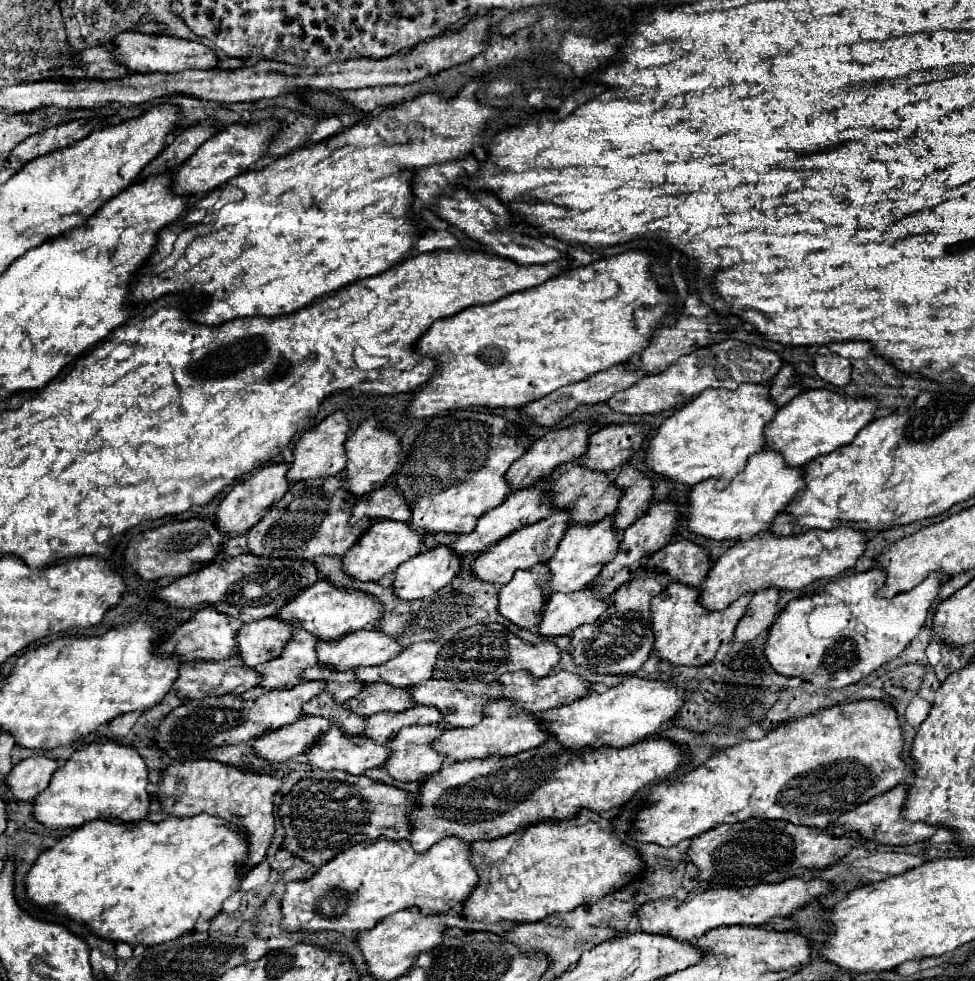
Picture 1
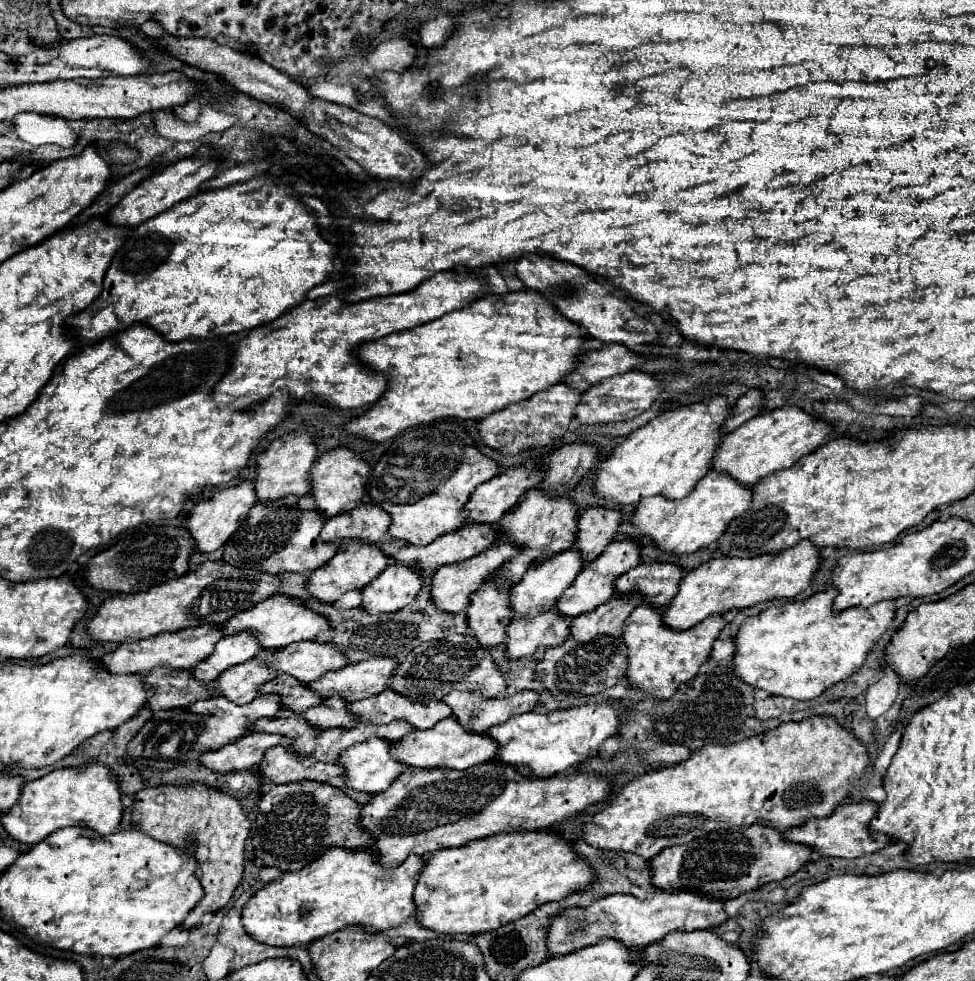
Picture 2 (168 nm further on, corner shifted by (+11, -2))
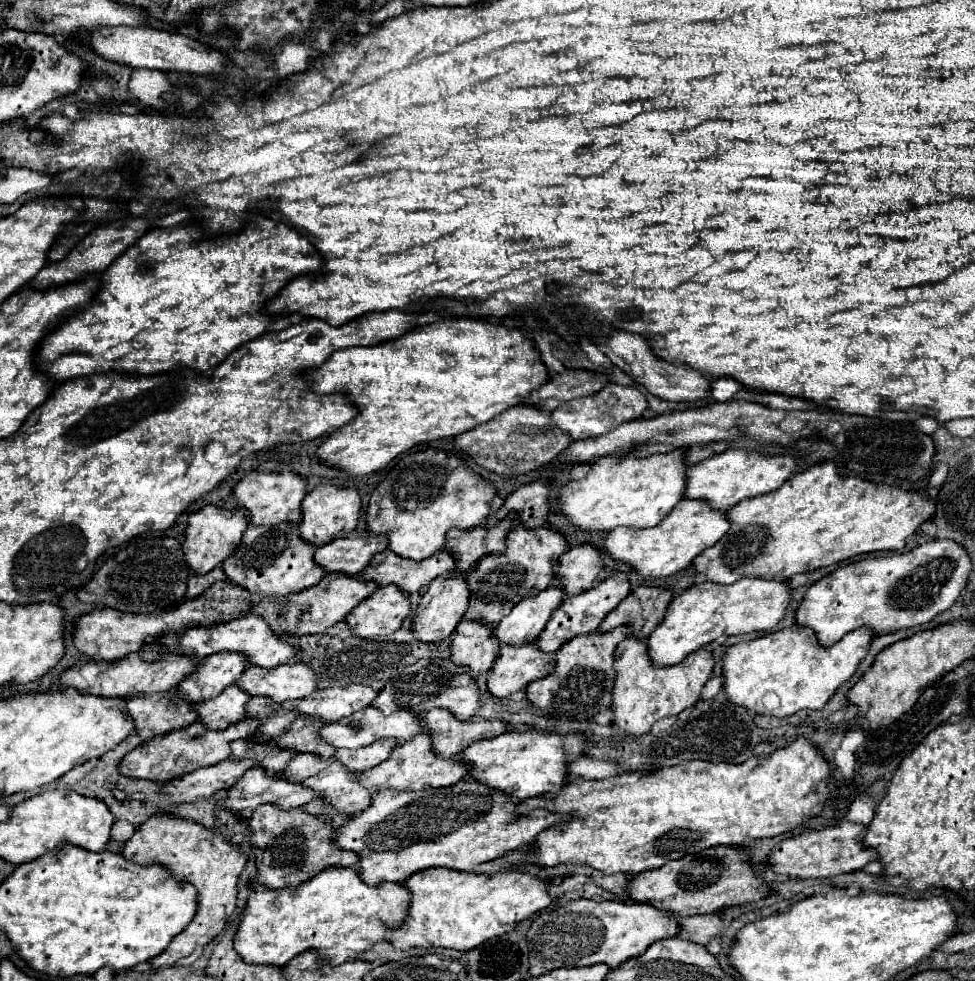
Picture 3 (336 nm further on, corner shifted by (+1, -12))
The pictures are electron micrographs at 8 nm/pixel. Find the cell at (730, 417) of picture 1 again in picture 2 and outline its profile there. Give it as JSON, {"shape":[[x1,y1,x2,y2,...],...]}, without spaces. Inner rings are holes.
{"shape":[[709,397,703,403,693,403,663,411,643,427,635,429,619,443,611,455,599,463,595,471,595,493,615,505,635,505,643,497,661,495,665,499,681,499,709,471,709,463,717,443,723,439,721,423,731,407,725,397]]}

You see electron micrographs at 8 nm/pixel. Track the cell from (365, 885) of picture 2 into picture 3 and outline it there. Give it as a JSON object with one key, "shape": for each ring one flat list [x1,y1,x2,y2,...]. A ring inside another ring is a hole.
{"shape":[[331,867,311,881,303,881,297,887,283,887,283,889,269,889,269,891,255,891,247,901,247,909,241,921,241,931,235,935,235,949,247,963,259,965,287,965,293,957,307,949,315,949,319,957,331,961,331,965,339,965,351,959,357,959,363,951,371,949,373,945,381,943,387,931,403,927,407,913,409,913,409,889,403,883,381,883,381,885,367,885,361,881,359,871,351,867]]}

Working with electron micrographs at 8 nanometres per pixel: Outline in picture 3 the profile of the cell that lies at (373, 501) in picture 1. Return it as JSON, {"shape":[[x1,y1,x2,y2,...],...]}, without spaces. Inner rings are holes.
{"shape":[[355,531,339,541,331,541,331,545,323,545,323,549,317,549,315,561,327,571,357,575,369,565,371,557,383,549,387,549,387,537]]}

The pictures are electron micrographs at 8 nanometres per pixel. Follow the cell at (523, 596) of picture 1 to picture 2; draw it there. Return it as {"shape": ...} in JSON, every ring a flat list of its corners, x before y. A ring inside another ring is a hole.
{"shape":[[485,583,471,595,467,607,467,625,479,647,497,647,505,643,505,627,513,619,509,611,509,587]]}

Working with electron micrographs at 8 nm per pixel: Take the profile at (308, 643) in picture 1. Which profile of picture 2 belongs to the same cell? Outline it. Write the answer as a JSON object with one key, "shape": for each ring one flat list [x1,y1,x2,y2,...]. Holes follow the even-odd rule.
{"shape":[[263,649,257,655,257,659,251,659,247,663,227,669,215,681,211,681,207,687,211,691,215,691,217,697,227,697,229,701,233,701,237,705,245,705,245,703,253,701,257,697,257,687,261,687,261,683,267,683,271,677,277,675,277,673,271,673,269,667,265,667,265,659,271,653,273,651]]}

